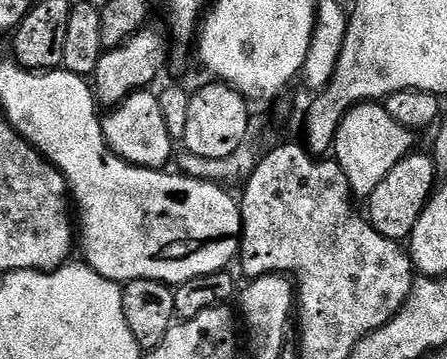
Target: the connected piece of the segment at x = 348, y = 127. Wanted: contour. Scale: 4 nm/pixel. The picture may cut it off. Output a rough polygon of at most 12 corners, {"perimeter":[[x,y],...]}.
{"perimeter":[[375,101],[339,123],[333,158],[368,197],[411,150],[412,132]]}

